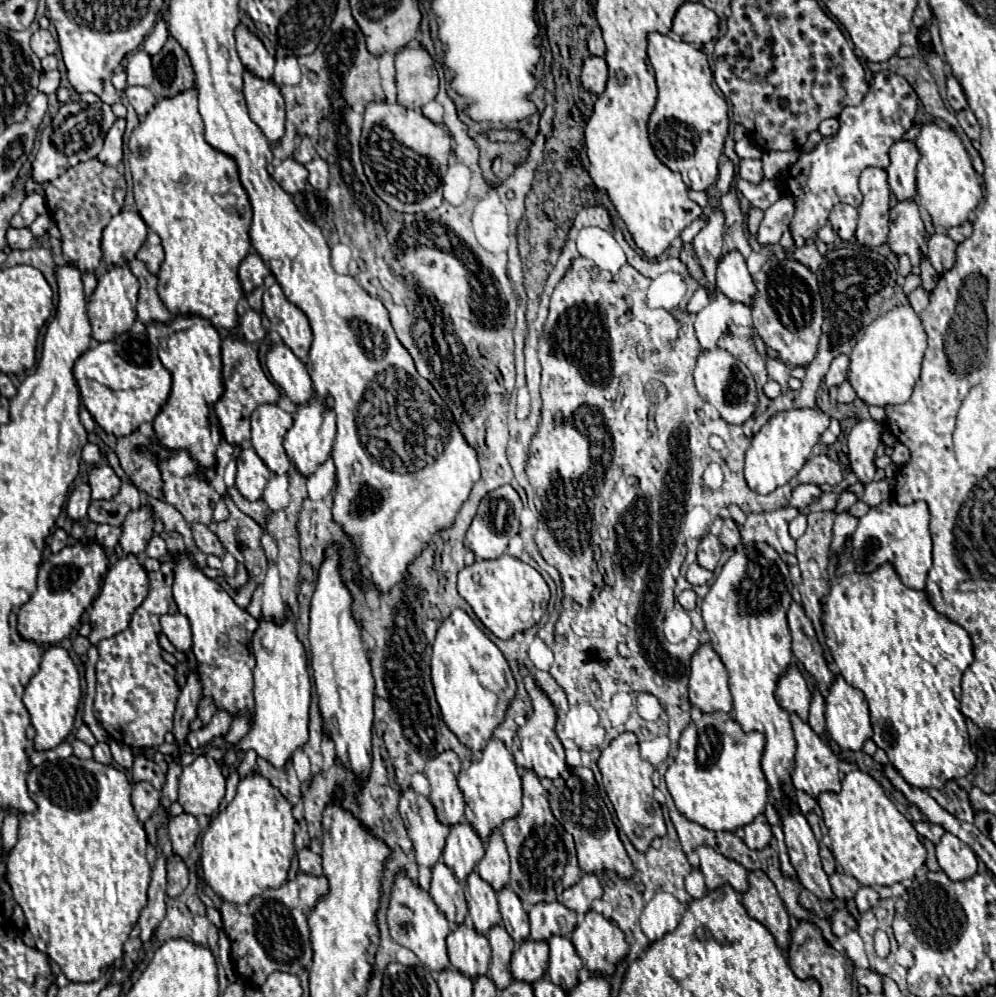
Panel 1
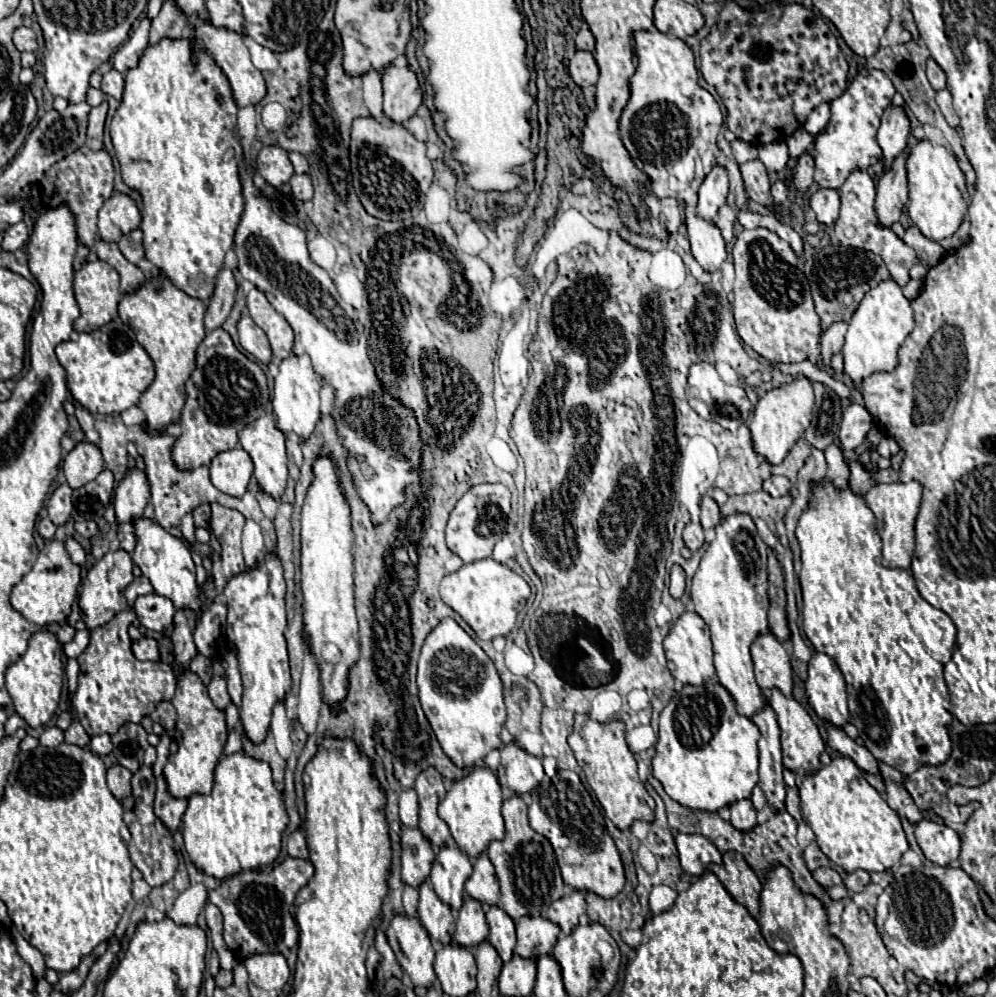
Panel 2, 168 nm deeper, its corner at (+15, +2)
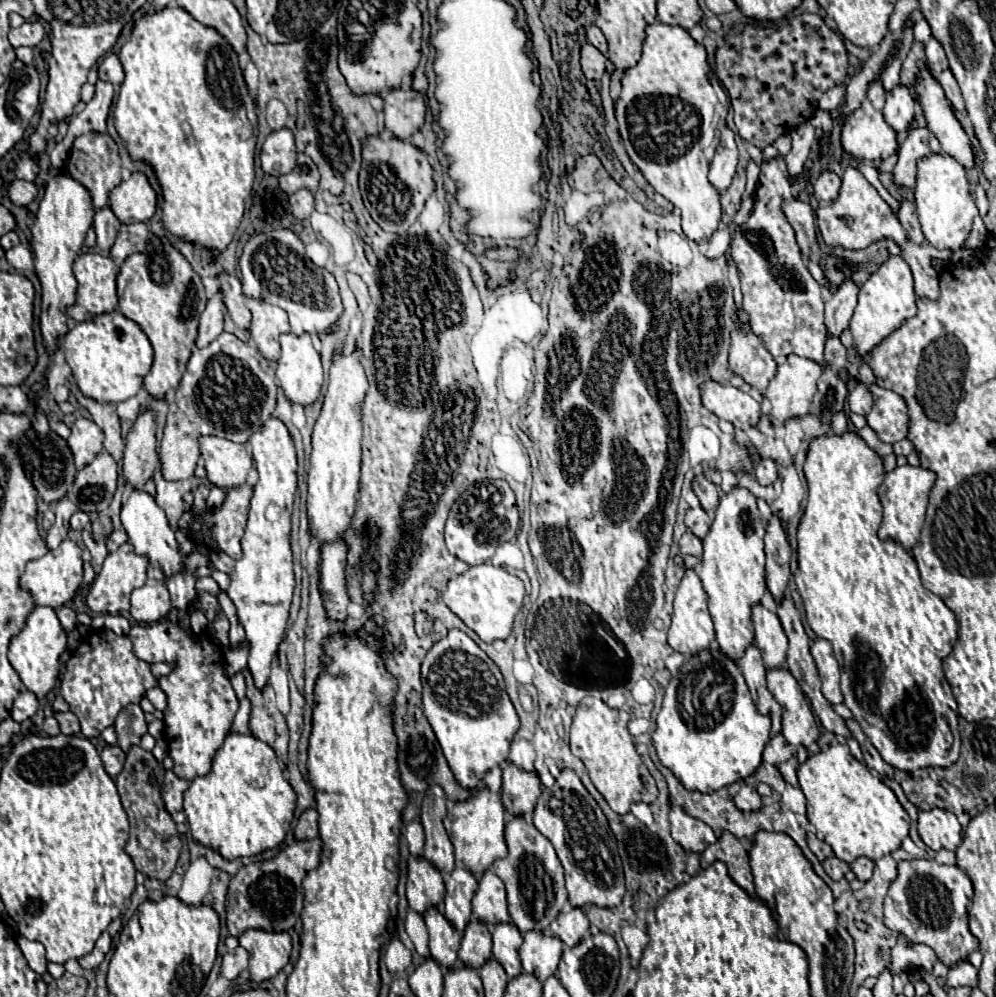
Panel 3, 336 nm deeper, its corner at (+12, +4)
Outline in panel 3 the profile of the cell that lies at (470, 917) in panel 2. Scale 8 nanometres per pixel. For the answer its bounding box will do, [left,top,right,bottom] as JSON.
[458,919,492,967]

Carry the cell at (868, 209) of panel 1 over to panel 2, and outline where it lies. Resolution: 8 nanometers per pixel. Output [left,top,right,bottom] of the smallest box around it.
[833,171,919,287]

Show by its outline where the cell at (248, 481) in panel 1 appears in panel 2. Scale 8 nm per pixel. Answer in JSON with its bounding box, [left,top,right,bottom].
[209,447,253,497]

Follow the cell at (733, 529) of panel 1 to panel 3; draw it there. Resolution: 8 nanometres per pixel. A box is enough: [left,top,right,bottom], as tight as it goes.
[692,475,720,517]

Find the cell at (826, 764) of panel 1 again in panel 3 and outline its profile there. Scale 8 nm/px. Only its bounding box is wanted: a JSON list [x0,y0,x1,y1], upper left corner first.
[768,669,820,749]

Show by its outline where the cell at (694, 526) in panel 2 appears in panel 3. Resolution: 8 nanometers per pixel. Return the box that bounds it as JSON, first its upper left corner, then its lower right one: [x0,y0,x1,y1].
[684,509,710,539]

